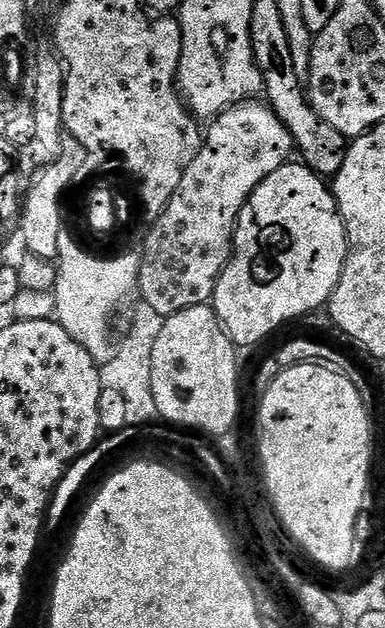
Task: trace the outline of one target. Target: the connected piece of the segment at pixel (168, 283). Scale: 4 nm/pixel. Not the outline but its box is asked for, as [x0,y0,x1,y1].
[136,99,294,318]

